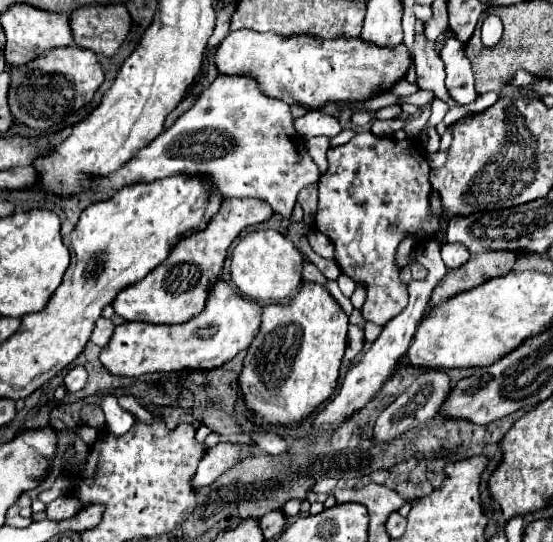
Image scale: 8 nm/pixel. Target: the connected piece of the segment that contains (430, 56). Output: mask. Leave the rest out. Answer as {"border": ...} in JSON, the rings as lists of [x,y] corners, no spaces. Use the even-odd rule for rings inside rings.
{"border":[[[417,33],[413,53],[415,53],[415,73],[419,89],[433,91],[437,99],[443,99],[449,103],[449,107],[455,107],[457,103],[449,97],[447,87],[443,83],[445,69],[441,57],[435,53],[435,43],[427,41],[425,33]]]}

